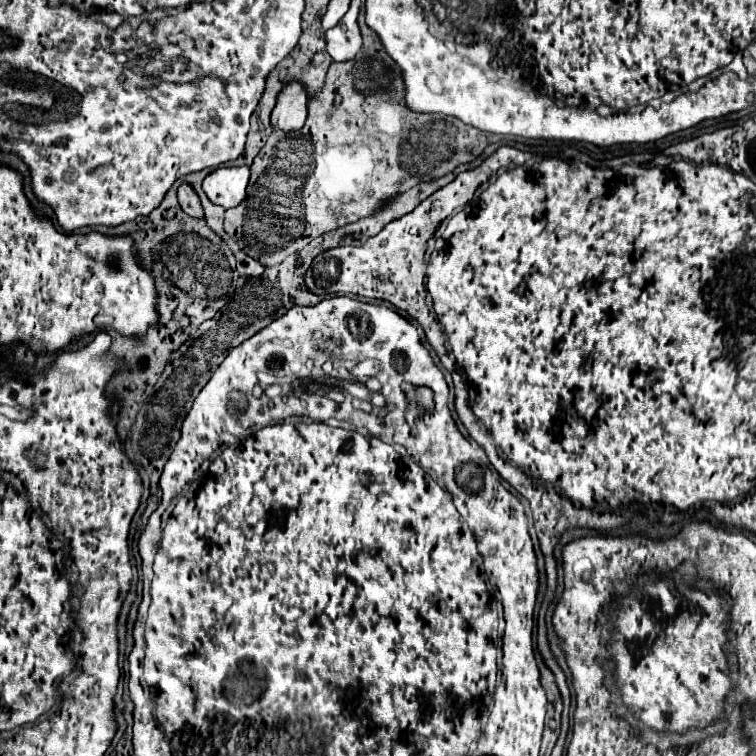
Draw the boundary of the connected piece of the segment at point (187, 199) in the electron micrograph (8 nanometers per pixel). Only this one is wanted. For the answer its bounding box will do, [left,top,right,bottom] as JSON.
[179,182,203,218]

